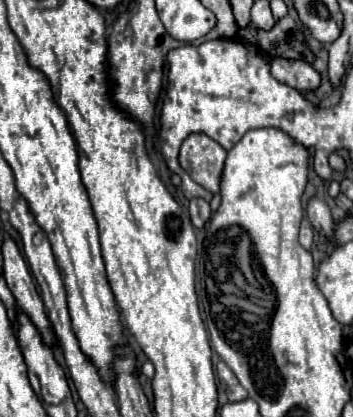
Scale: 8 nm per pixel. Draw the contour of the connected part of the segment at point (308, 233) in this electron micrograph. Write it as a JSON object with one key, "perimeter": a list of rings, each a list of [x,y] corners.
{"perimeter":[[[303,218],[303,222],[301,222],[301,230],[299,230],[299,244],[303,246],[303,248],[311,248],[311,244],[313,244],[313,228],[311,228],[311,224],[307,222],[307,218]]]}

